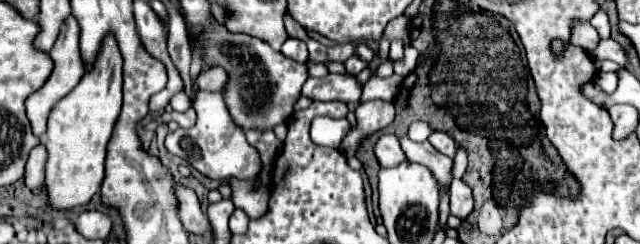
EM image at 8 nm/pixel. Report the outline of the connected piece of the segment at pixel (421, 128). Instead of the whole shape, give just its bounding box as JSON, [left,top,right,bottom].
[408,121,432,142]

